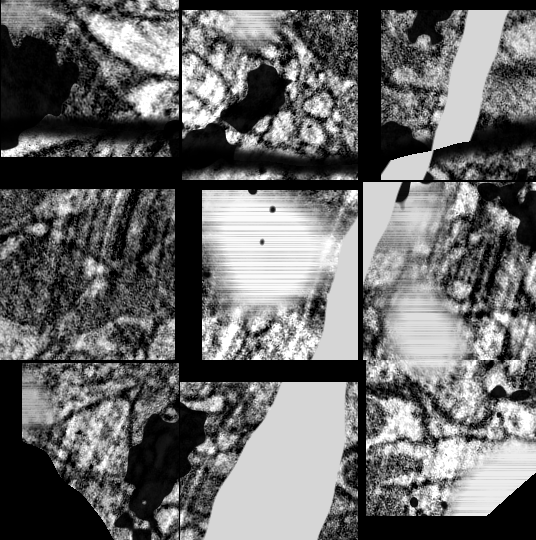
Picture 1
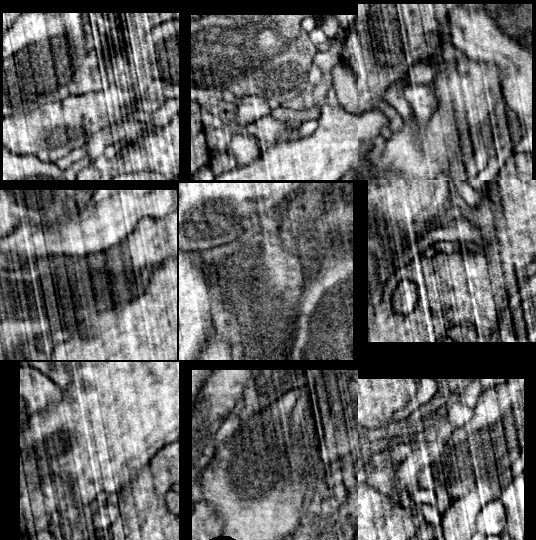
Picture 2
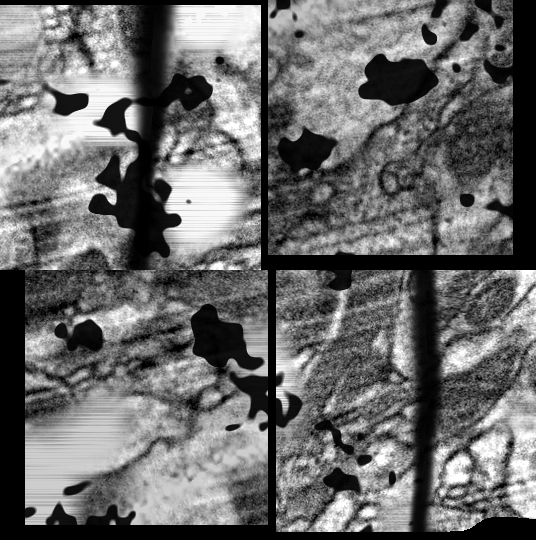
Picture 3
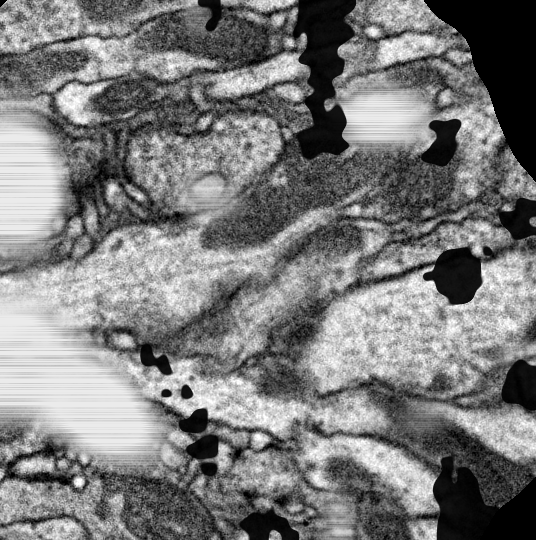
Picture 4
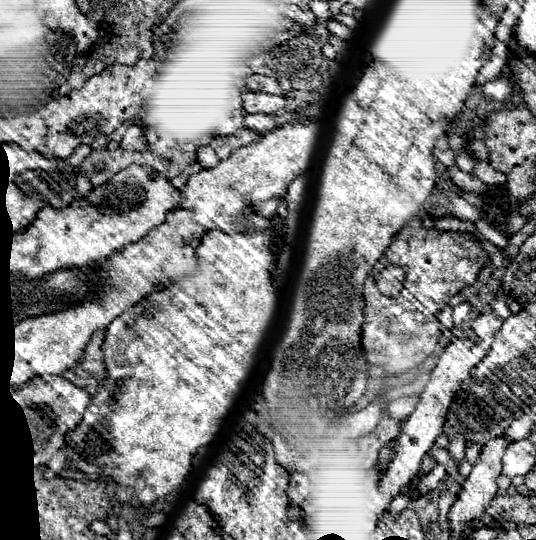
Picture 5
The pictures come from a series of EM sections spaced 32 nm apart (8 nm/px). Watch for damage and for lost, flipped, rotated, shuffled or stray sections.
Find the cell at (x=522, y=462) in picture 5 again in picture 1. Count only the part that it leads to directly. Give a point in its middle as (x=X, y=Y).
(x=167, y=520)

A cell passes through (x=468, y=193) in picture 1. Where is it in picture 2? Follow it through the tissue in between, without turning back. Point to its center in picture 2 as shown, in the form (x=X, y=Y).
(x=421, y=98)

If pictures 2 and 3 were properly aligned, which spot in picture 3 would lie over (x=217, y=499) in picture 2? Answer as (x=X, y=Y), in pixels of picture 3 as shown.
(x=436, y=174)

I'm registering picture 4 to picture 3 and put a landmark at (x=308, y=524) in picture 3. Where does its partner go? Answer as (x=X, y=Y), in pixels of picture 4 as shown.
(x=429, y=58)

